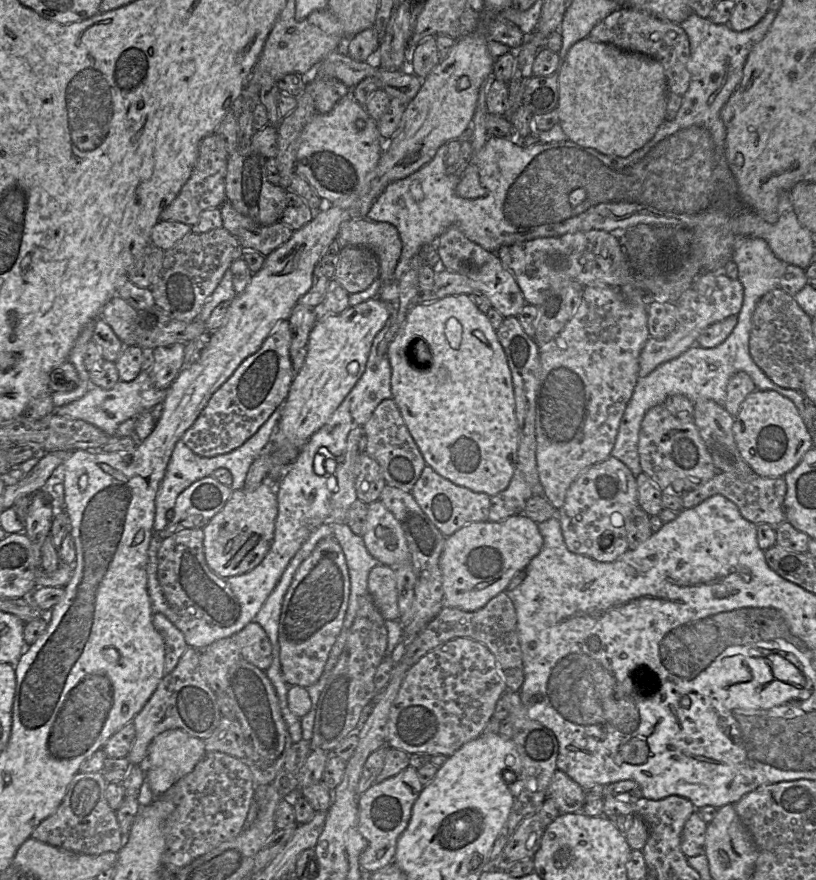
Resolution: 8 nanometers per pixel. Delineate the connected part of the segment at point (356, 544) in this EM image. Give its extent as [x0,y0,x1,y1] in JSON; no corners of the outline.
[300,523,380,741]

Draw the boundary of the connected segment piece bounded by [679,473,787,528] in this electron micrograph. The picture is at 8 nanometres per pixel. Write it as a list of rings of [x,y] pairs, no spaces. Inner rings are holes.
[[[717,473],[714,477],[699,487],[679,495],[682,496],[683,509],[692,508],[712,495],[723,495],[737,505],[740,514],[748,521],[756,525],[766,523],[776,528],[786,520],[784,510],[784,498],[786,492],[787,484],[784,476],[762,477],[756,473],[749,475]]]

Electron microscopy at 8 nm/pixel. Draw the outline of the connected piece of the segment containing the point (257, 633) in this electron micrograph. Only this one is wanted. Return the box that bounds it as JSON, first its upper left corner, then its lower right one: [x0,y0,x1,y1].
[232,620,272,671]

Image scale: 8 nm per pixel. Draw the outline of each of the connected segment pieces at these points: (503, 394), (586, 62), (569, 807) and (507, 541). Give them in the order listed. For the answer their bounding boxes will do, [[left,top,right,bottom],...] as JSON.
[[387,294,518,496],[557,37,667,158],[547,770,585,814],[440,514,543,612]]

